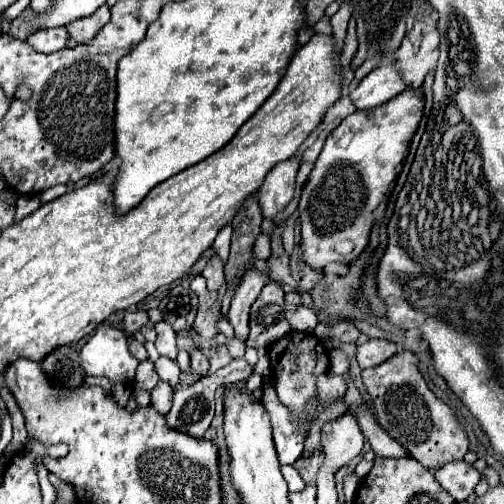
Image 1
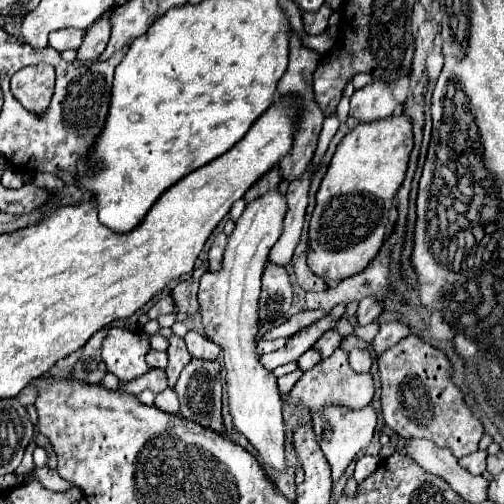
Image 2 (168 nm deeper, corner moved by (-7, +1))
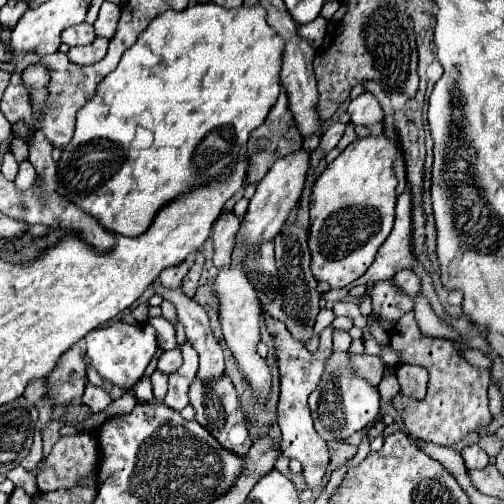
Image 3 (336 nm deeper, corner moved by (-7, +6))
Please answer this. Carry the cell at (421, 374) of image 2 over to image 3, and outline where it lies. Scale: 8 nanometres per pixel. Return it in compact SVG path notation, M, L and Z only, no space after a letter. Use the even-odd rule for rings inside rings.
M407 313L403 315L403 319L397 321L397 325L391 331L391 347L395 353L399 353L399 365L417 363L425 367L429 373L429 387L425 399L419 401L403 395L401 391L391 399L393 409L403 419L403 425L409 433L441 447L453 447L455 443L463 441L469 433L485 429L491 423L491 413L487 407L487 387L491 381L489 371L471 367L455 351L451 341L425 337L419 331L413 313Z

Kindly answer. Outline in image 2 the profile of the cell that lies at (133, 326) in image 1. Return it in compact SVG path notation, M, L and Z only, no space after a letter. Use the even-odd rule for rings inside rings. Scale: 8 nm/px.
M169 294L169 296L163 296L159 302L153 304L153 308L149 310L149 318L157 318L161 314L171 314L171 312L175 312L175 302Z

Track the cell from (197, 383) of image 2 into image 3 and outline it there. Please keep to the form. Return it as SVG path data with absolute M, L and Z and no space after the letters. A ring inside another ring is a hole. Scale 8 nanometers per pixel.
M221 375L219 379L209 383L199 381L199 377L195 377L189 385L189 403L195 409L195 421L201 423L211 435L215 435L225 449L231 449L233 453L239 453L239 455L247 455L253 441L249 439L247 421L243 419L243 413L239 409L235 387L227 375Z

